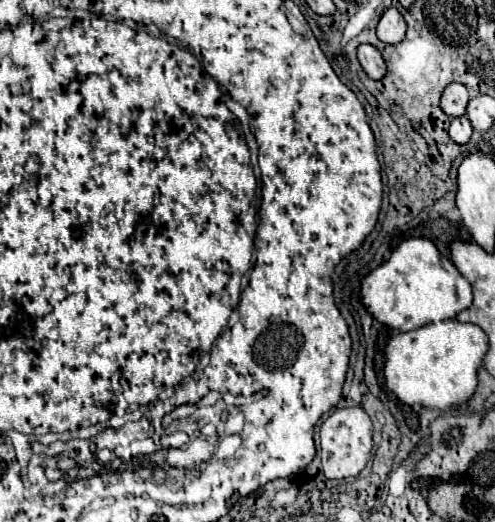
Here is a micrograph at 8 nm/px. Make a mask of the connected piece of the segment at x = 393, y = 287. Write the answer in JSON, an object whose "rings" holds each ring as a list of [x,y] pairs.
{"rings":[[[411,237],[403,241],[389,261],[363,279],[361,295],[367,311],[379,323],[403,333],[427,323],[455,319],[473,303],[469,281],[465,281],[451,259],[441,255],[441,251],[425,237]]]}

